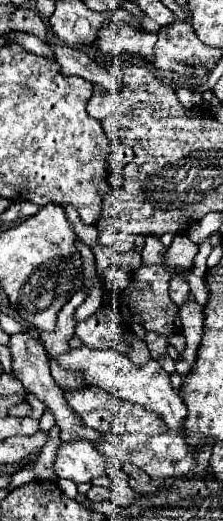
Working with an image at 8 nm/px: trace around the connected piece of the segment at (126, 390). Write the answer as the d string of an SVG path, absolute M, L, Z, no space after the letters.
M81 347L81 349L71 349L69 353L59 357L59 363L63 369L71 371L83 371L85 381L89 385L99 385L101 389L117 395L119 399L125 399L129 403L141 405L147 411L153 411L159 415L159 419L167 425L167 429L175 429L183 433L183 421L187 417L187 409L179 393L171 387L169 375L157 361L149 361L143 367L135 367L125 355L117 353L115 349L91 349L91 347Z

